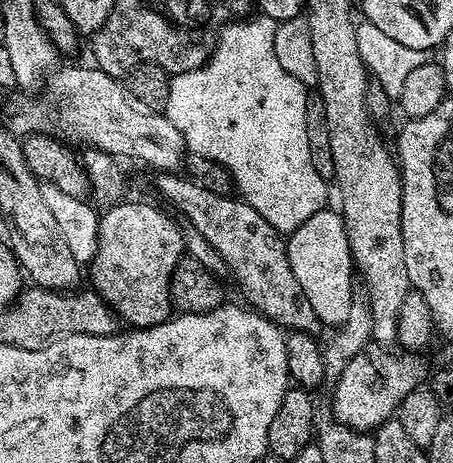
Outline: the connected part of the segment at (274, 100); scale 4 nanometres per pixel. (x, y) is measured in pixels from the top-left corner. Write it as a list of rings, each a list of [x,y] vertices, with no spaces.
[[[263,16],[249,17],[247,20],[236,20],[228,24],[219,31],[218,41],[213,49],[211,57],[204,65],[199,66],[196,70],[191,70],[185,74],[177,74],[168,83],[168,104],[166,113],[170,121],[174,124],[174,128],[178,128],[184,137],[184,145],[191,153],[201,154],[210,160],[220,162],[232,174],[232,180],[235,189],[238,191],[239,197],[243,201],[249,202],[252,207],[266,221],[273,226],[274,229],[281,232],[291,232],[296,230],[300,225],[305,224],[306,220],[314,216],[318,211],[325,209],[329,205],[328,202],[328,185],[329,183],[311,163],[310,144],[307,142],[307,98],[309,91],[304,83],[292,76],[290,72],[286,72],[286,68],[282,68],[282,64],[278,62],[278,56],[274,50],[272,43],[272,35],[276,32],[278,23],[272,18]]]

